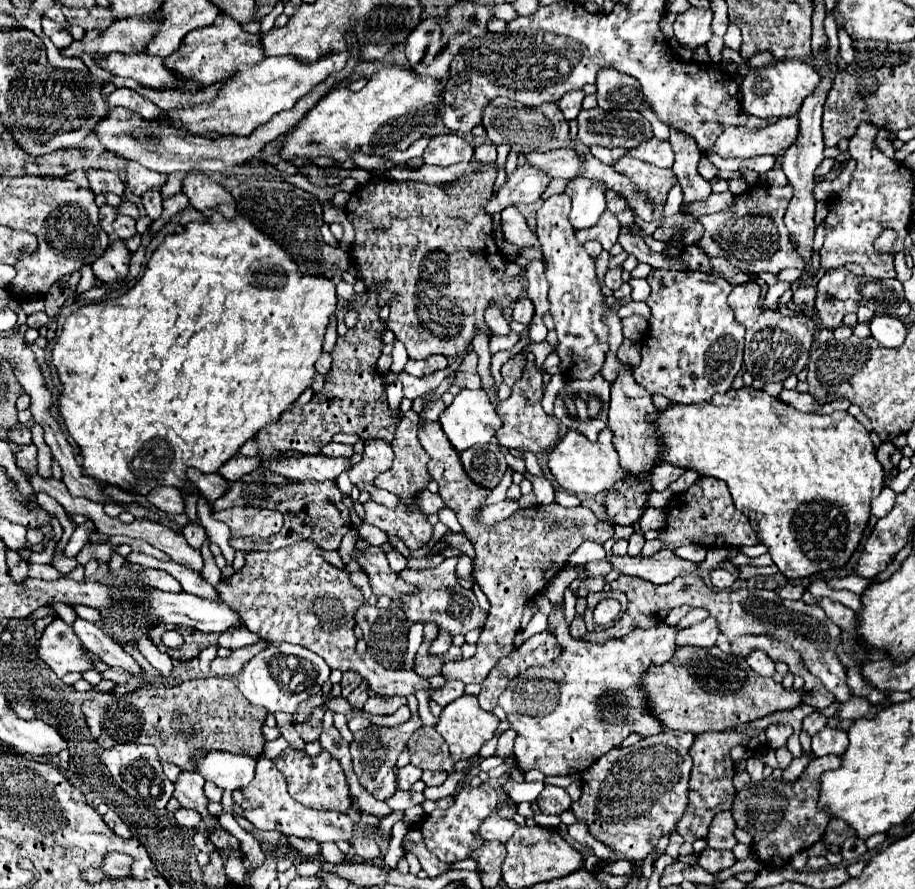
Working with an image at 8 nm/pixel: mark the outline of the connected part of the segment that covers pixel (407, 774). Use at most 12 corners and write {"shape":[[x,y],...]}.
{"shape":[[408,764],[398,772],[398,788],[410,790],[422,778],[418,766]]}

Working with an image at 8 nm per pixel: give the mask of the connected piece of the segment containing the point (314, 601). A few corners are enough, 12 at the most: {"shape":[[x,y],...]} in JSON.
{"shape":[[312,540],[246,552],[222,600],[260,638],[300,644],[386,696],[432,690],[412,670],[358,658],[348,574]]}

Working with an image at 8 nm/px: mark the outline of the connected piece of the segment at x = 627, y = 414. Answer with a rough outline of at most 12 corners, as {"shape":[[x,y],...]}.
{"shape":[[622,364],[608,428],[620,464],[644,474],[660,458],[650,392]]}

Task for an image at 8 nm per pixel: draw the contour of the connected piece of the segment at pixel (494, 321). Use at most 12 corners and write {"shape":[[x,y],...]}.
{"shape":[[498,306],[486,308],[492,334],[510,334],[510,324]]}

